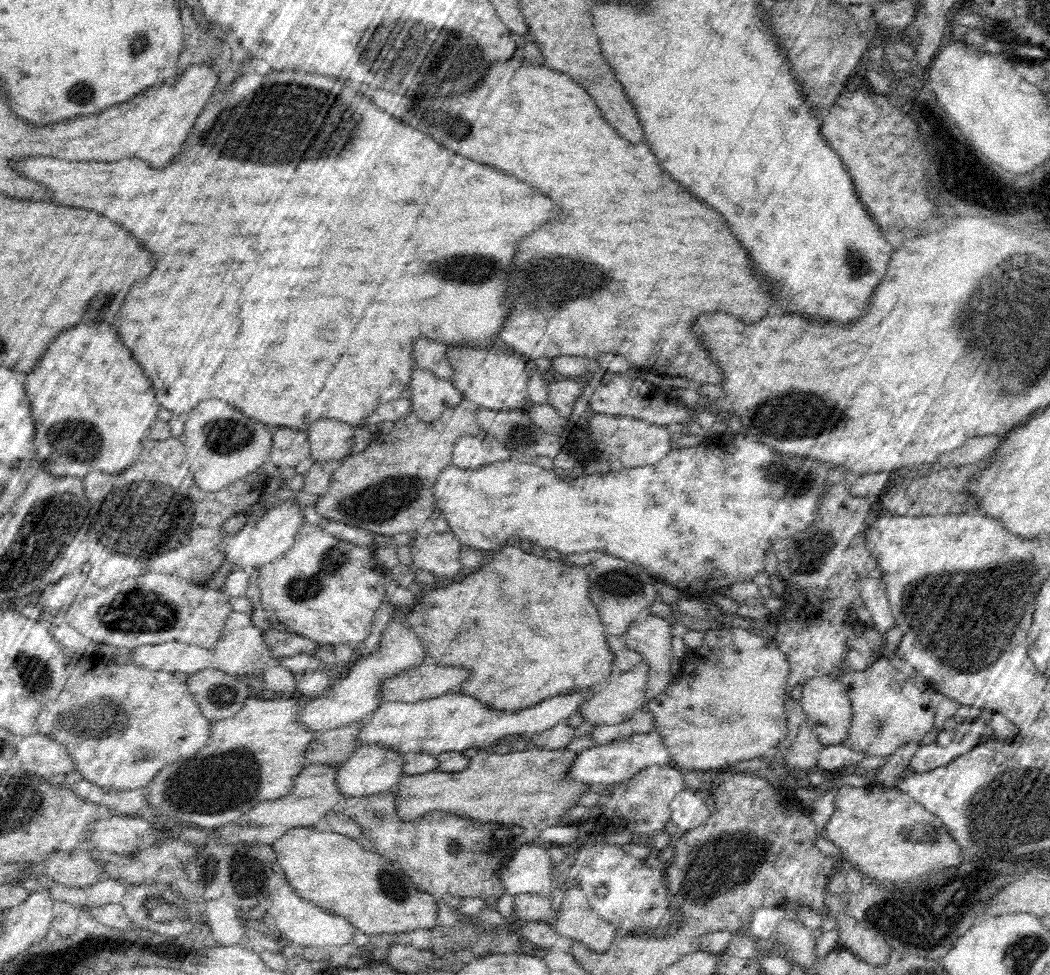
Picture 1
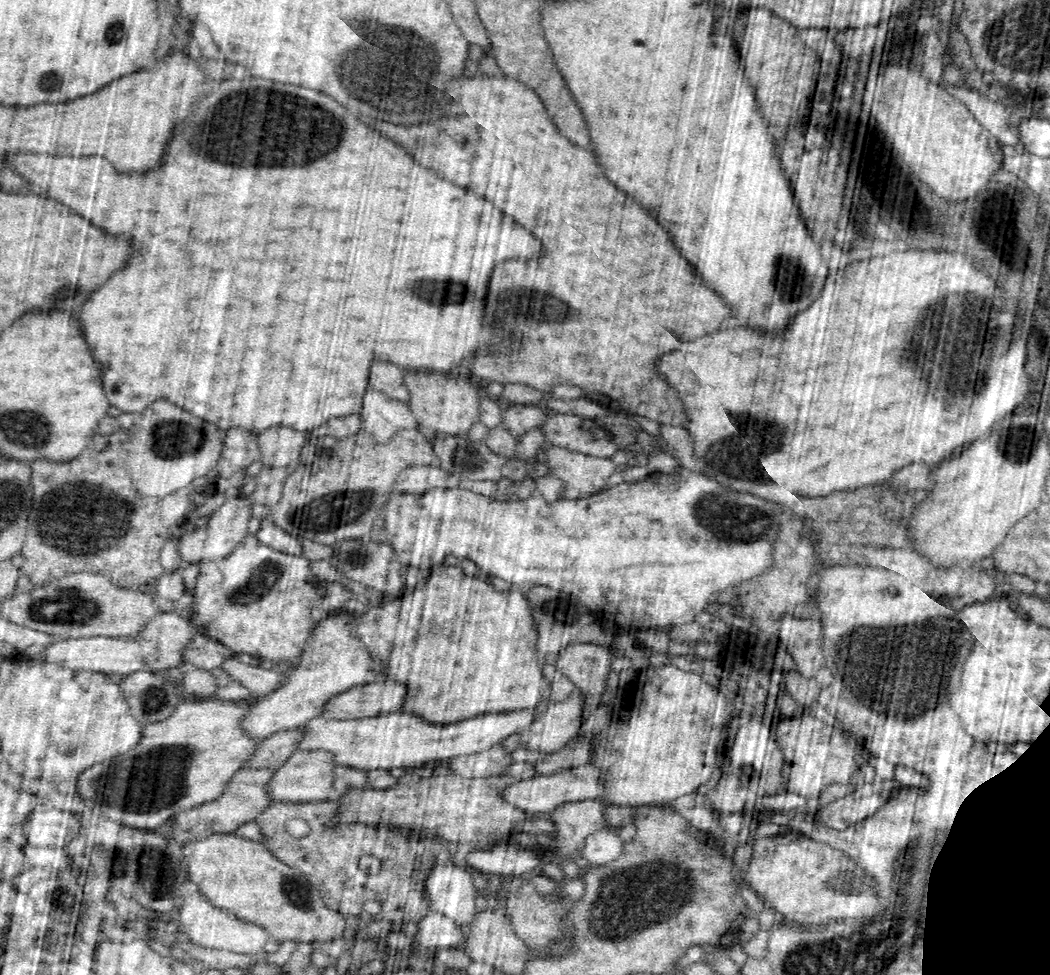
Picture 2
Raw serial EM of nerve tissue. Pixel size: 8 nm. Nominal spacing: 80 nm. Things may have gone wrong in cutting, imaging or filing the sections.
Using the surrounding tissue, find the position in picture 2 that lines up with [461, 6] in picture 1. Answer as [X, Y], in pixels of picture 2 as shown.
[414, 3]

